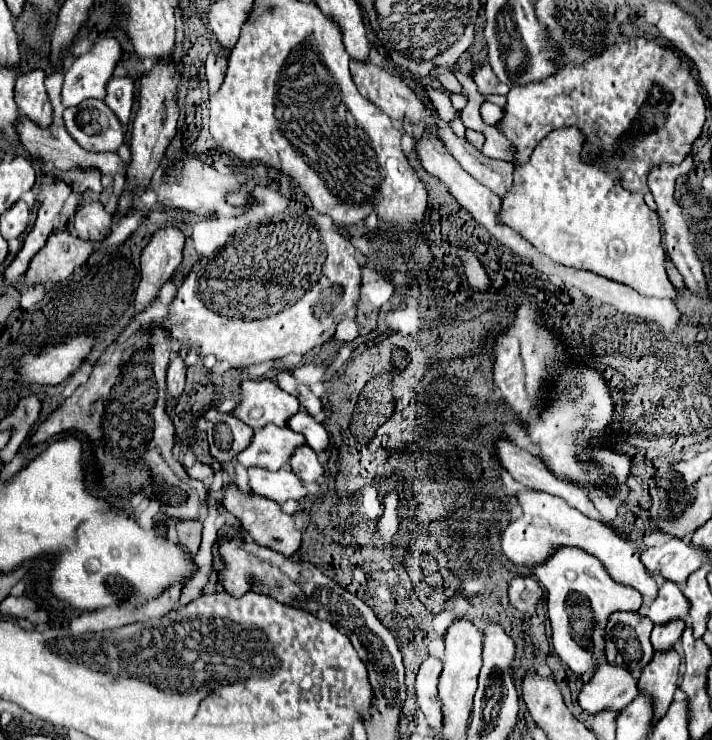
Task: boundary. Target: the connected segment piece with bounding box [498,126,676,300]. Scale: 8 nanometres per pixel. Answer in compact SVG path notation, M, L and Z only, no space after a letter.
M578 126L550 132L532 158L514 168L514 184L502 196L500 224L518 232L558 264L586 268L626 284L642 296L676 300L664 268L658 214L646 206L642 192L630 192L620 184L620 172L606 172L582 162L584 144L586 136Z

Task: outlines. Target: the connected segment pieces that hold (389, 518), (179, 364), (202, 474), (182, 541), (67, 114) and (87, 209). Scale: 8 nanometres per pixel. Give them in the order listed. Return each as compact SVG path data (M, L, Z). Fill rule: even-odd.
M392 492L384 498L384 516L378 522L378 532L386 542L390 542L396 534L396 528L398 528L398 494Z
M176 352L174 360L172 360L170 368L168 368L168 392L170 392L172 400L182 396L182 392L184 392L184 376L186 376L186 366L184 366L184 360L180 358L180 354Z
M196 462L190 469L188 469L190 477L203 481L205 478L214 474L211 466L205 465L201 462Z
M178 520L176 522L176 534L178 534L178 544L190 554L196 556L202 540L202 524L198 520Z
M84 100L76 108L64 110L64 126L68 134L90 152L116 152L124 144L124 128L120 122L116 122L116 116L112 116L112 110L102 100Z
M82 194L80 206L74 216L74 228L80 240L102 242L112 232L112 216L104 210L104 206L94 200L90 194Z

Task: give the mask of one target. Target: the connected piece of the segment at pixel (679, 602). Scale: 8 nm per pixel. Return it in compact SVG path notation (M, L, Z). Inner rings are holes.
M662 584L658 590L656 600L648 608L638 610L640 616L650 618L654 624L668 624L672 620L686 620L688 618L688 600L684 600L684 594L676 584Z

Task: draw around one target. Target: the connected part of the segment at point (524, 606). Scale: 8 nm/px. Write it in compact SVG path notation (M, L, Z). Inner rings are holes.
M512 578L508 584L508 600L520 612L534 614L536 604L542 598L542 588L534 578Z

